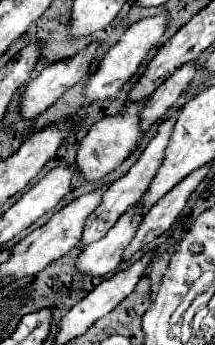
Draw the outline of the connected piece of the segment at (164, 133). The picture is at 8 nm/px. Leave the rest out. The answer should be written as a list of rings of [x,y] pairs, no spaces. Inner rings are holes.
[[[172,116],[170,120],[166,120],[166,122],[160,124],[158,134],[148,142],[146,150],[142,152],[140,160],[130,168],[130,172],[128,172],[126,176],[118,178],[118,180],[104,192],[102,202],[100,202],[98,208],[88,216],[88,220],[86,220],[86,224],[84,224],[84,232],[82,232],[82,240],[78,242],[78,248],[86,248],[88,244],[92,244],[92,242],[100,240],[102,236],[106,236],[106,232],[114,226],[114,222],[118,222],[118,218],[120,218],[130,206],[134,206],[134,204],[140,200],[140,196],[144,194],[144,190],[146,190],[150,178],[154,178],[154,170],[158,170],[158,166],[160,166],[160,162],[162,162],[162,154],[164,154],[166,142],[170,140],[170,130],[172,130],[172,126],[174,126],[174,116]]]

